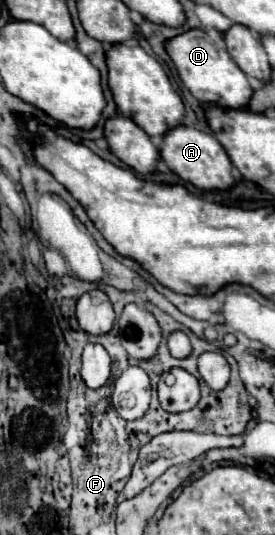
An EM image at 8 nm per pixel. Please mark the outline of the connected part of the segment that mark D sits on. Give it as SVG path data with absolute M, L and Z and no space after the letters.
M202 29L184 31L172 39L166 39L164 49L170 55L172 63L176 65L180 81L200 103L216 103L232 109L242 109L248 105L252 97L252 87L246 75L232 61L228 51L218 41L214 41L208 33L204 33Z

